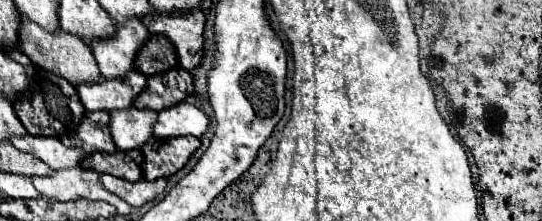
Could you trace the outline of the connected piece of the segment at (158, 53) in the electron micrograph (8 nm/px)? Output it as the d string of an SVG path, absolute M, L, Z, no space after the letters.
M148 36L146 44L138 50L136 60L134 60L136 68L150 76L150 74L158 74L158 70L170 70L170 66L178 64L176 58L176 50L170 44L170 40L166 36Z

